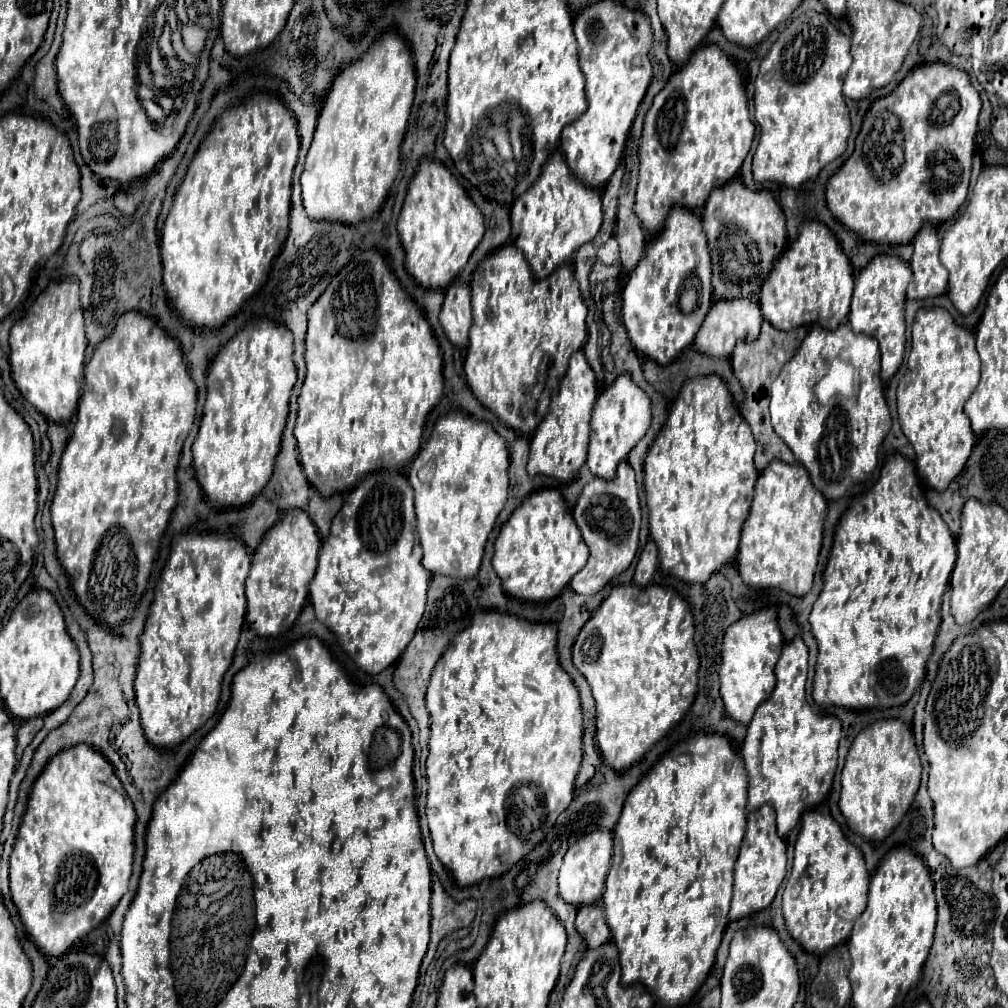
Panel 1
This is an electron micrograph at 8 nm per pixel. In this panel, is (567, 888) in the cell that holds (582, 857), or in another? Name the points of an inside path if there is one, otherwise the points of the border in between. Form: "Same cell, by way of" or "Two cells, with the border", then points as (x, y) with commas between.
Same cell, by way of (567, 887)

